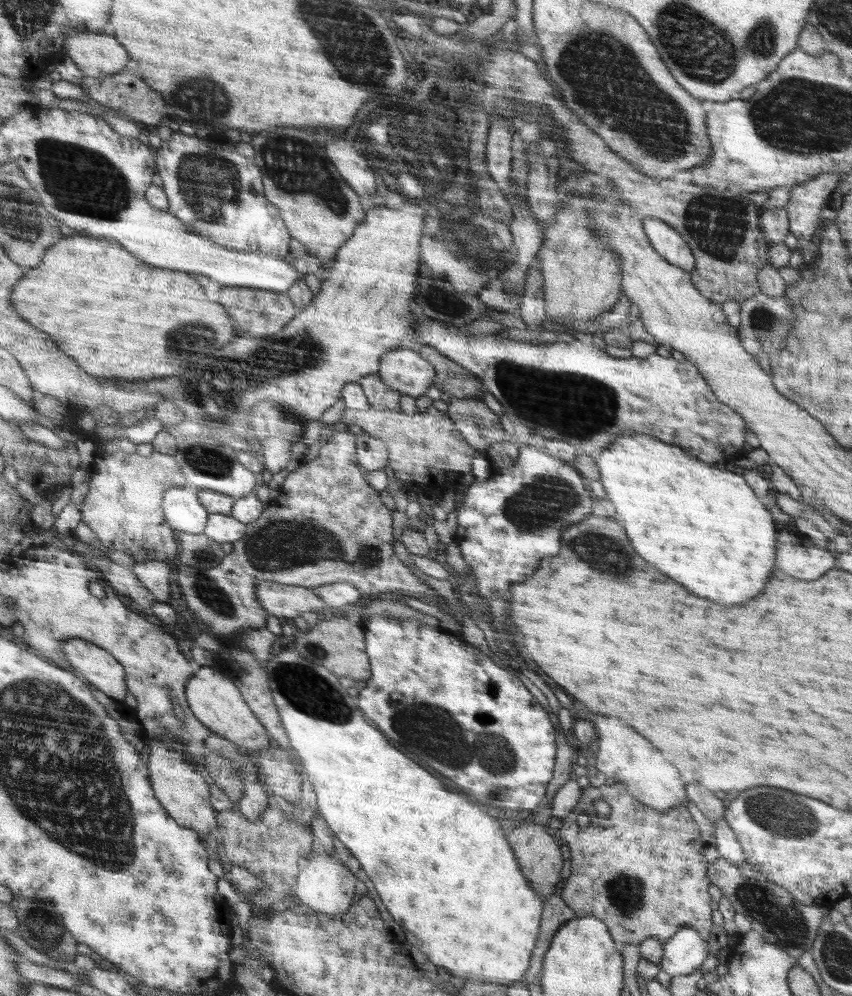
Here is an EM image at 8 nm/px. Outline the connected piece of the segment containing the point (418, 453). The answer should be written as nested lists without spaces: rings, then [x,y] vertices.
[[[433,406],[424,412],[419,411],[413,415],[400,409],[376,411],[372,408],[356,413],[346,407],[340,421],[348,424],[358,423],[364,432],[387,444],[390,452],[390,466],[403,485],[406,482],[408,484],[438,482],[436,488],[440,488],[444,484],[457,485],[461,481],[462,475],[472,472],[472,458],[483,454],[468,444],[461,435],[461,430],[453,423],[449,415],[445,416]]]

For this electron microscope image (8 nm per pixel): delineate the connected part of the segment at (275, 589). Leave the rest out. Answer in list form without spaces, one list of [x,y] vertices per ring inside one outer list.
[[[263,581],[257,587],[259,606],[273,617],[283,616],[288,620],[299,617],[303,612],[329,612],[328,606],[314,590],[302,586],[289,586]]]

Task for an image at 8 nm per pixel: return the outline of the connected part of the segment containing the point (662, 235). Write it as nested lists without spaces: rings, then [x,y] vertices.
[[[646,217],[646,234],[649,241],[666,261],[674,266],[682,267],[682,270],[692,272],[694,270],[694,254],[690,250],[689,243],[682,238],[678,230],[665,223],[662,219]]]

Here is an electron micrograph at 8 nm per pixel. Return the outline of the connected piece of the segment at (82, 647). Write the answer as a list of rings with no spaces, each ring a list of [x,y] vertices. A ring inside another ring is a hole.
[[[70,638],[64,641],[64,652],[71,666],[84,674],[96,688],[125,700],[130,691],[128,674],[109,650],[86,639]]]

